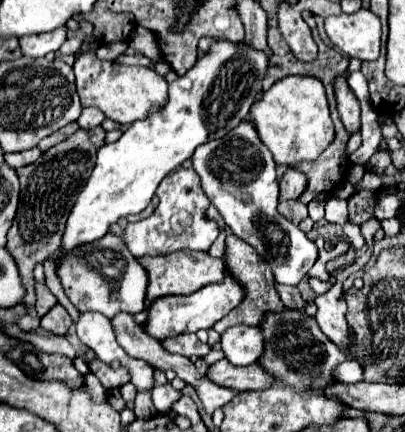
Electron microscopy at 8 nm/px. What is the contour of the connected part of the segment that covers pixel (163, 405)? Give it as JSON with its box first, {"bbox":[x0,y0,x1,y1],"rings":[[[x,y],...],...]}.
{"bbox":[152,382,182,412],"rings":[[[170,382],[164,384],[164,386],[156,386],[156,388],[152,390],[154,406],[156,406],[160,412],[170,412],[170,406],[172,406],[180,396],[182,396],[182,392],[174,390],[174,388],[170,386]]]}

